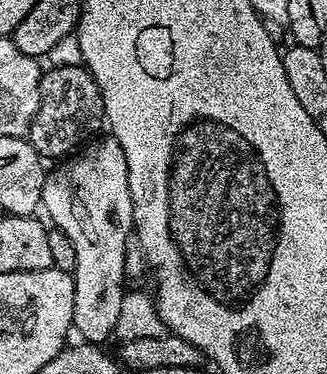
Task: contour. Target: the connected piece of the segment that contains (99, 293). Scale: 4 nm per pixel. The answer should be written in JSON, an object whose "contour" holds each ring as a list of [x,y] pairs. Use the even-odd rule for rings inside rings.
{"contour":[[[112,138],[100,140],[90,143],[80,154],[58,163],[54,167],[58,168],[54,172],[52,169],[46,175],[43,194],[41,195],[41,208],[53,219],[51,221],[52,227],[58,228],[63,234],[67,234],[67,238],[71,238],[71,246],[75,246],[77,269],[71,273],[75,286],[72,331],[76,335],[78,332],[81,335],[78,337],[82,341],[98,346],[104,345],[106,343],[104,340],[110,339],[116,330],[119,306],[122,305],[127,291],[124,248],[131,243],[131,233],[133,232],[131,186],[127,182],[127,158],[123,154],[123,146],[119,146],[119,142]]]}

